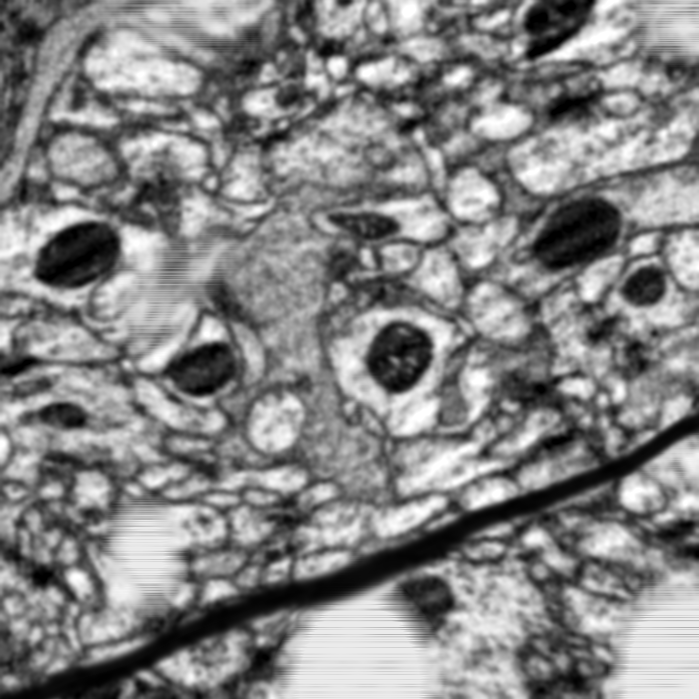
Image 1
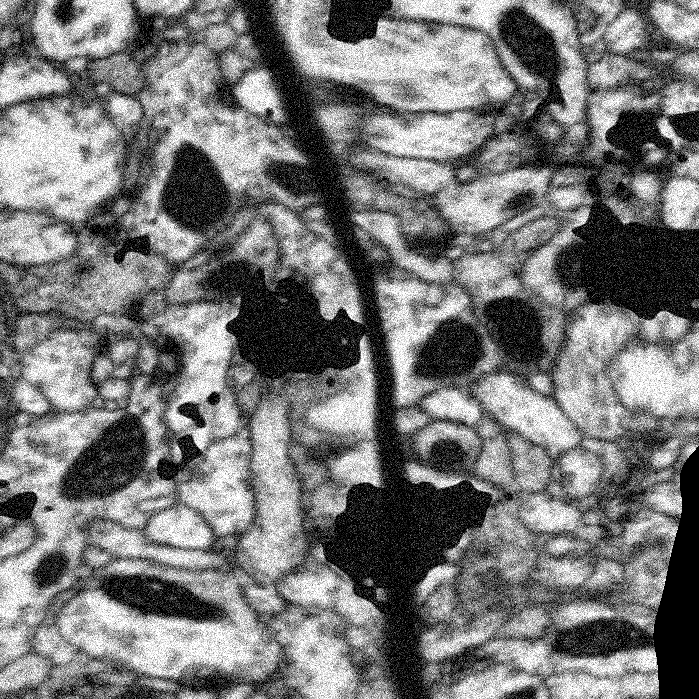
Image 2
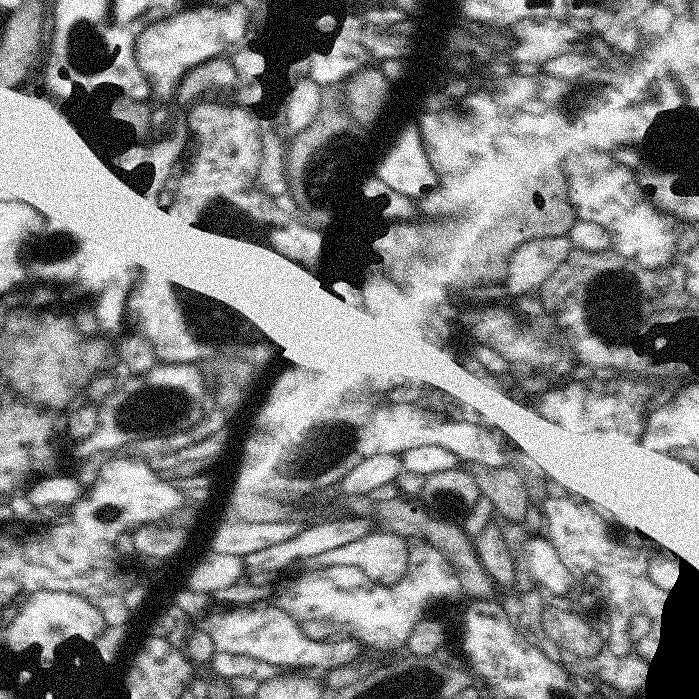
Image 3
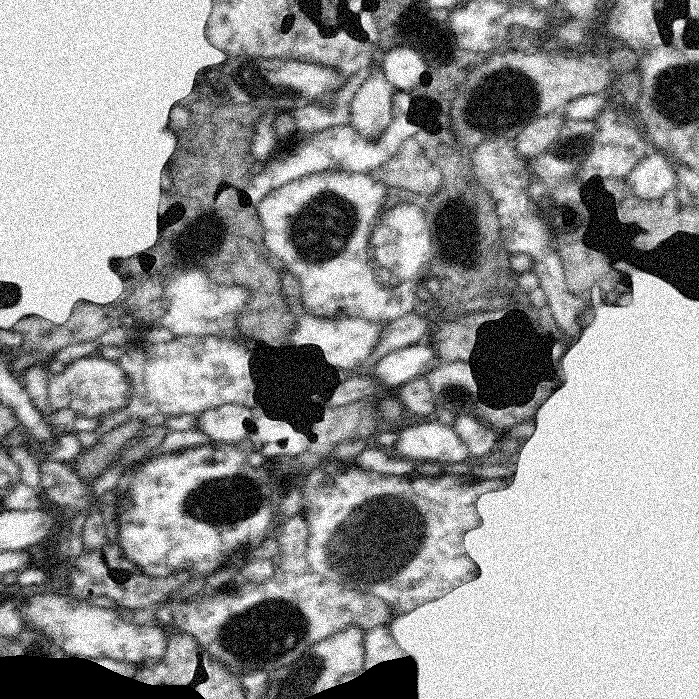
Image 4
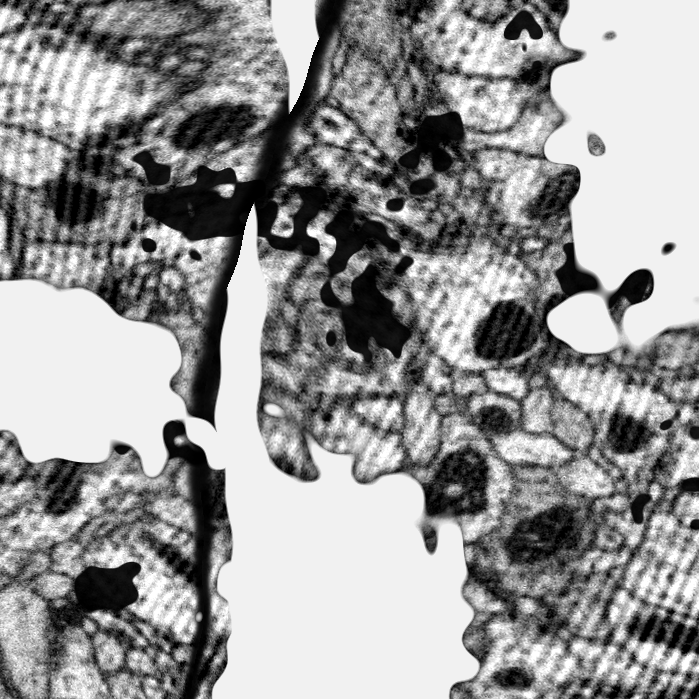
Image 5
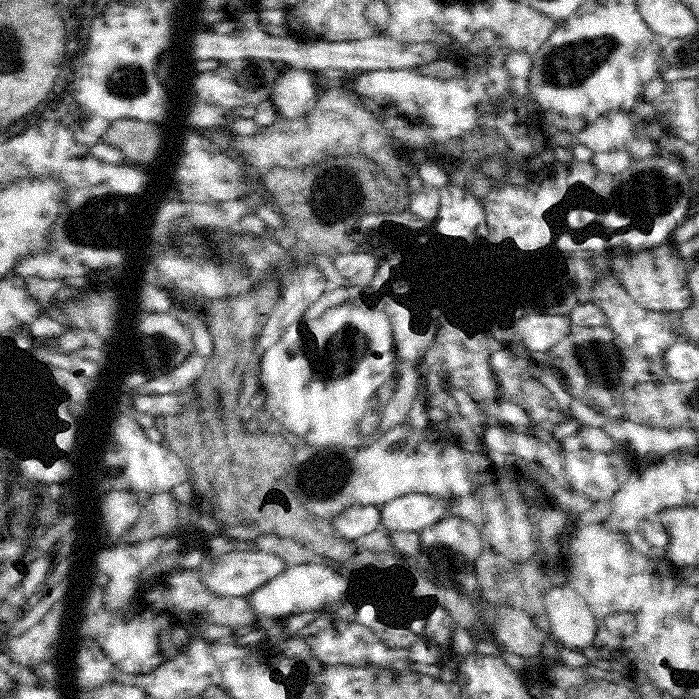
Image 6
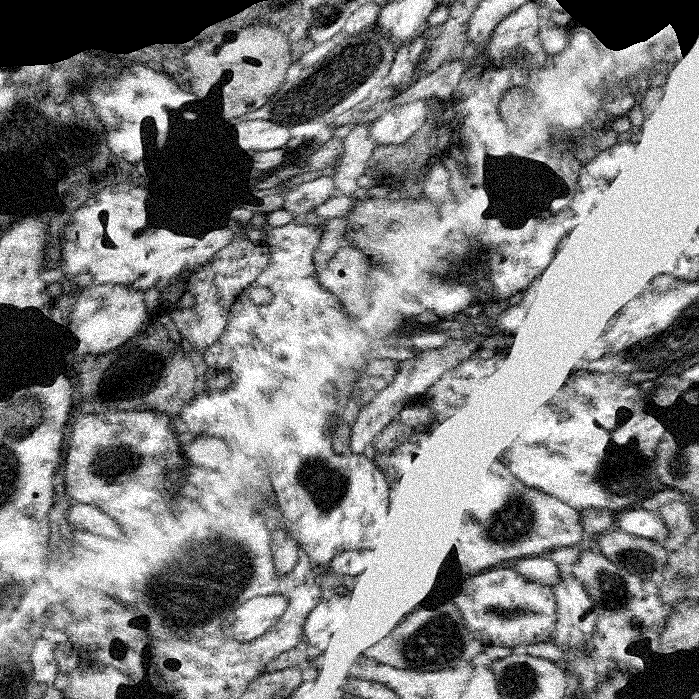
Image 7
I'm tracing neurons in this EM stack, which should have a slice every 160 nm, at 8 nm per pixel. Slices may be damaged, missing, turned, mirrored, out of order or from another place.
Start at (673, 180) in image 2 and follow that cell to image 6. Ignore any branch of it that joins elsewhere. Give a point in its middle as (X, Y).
(686, 361)

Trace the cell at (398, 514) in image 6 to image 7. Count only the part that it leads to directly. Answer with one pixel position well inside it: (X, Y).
(642, 523)

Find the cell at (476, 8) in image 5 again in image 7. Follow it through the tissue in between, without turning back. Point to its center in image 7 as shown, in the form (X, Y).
(520, 108)

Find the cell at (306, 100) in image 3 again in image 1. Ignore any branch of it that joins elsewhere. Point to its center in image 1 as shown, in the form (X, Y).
(317, 83)

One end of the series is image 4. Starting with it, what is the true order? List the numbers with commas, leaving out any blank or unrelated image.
4, 1, 6, 3, 2, 5, 7

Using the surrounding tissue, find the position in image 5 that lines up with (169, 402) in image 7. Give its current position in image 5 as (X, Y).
(121, 231)

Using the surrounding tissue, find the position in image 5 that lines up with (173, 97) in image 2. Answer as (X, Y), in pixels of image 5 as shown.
(240, 37)

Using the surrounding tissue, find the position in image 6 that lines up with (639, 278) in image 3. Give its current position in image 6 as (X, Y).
(628, 356)

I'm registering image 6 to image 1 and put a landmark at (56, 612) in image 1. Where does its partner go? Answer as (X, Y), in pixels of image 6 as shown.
(0, 620)

